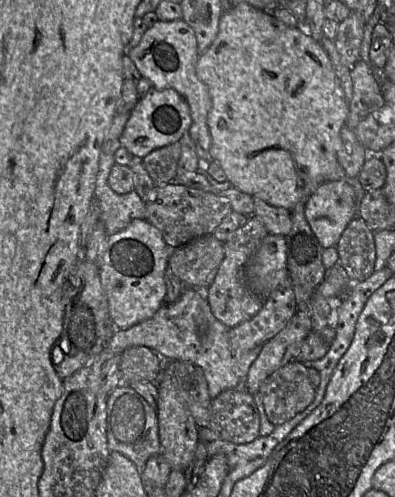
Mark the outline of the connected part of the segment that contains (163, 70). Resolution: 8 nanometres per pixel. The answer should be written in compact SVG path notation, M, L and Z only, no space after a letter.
M183 19L158 20L145 31L137 46L128 48L127 55L135 63L142 78L149 80L155 89L174 89L185 99L192 118L188 132L199 158L198 169L207 170L209 163L213 161L210 155L211 136L207 125L211 97L207 86L196 73L198 46L193 29Z

